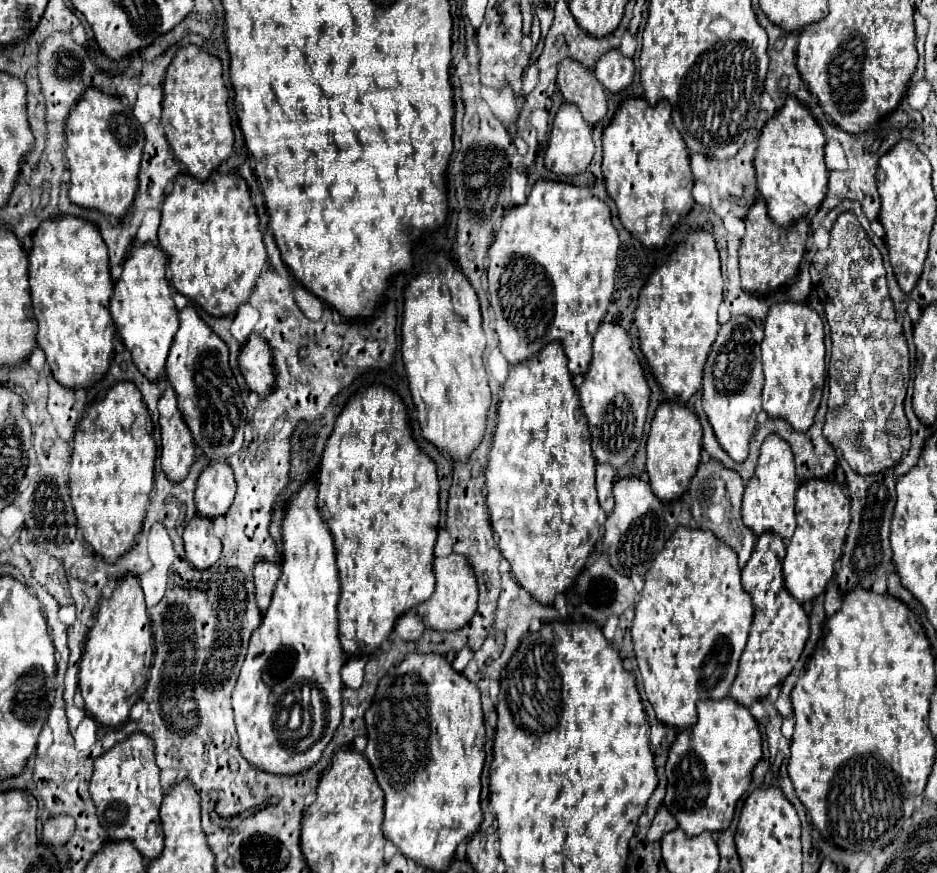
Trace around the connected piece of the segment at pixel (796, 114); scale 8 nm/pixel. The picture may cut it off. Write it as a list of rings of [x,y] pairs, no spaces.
[[[789,96],[783,108],[779,108],[761,128],[753,164],[757,170],[757,188],[765,198],[769,216],[775,224],[791,226],[793,220],[803,218],[807,210],[823,202],[829,180],[829,172],[823,162],[823,146],[825,136],[821,126],[815,122],[811,112],[795,100],[795,96]]]

